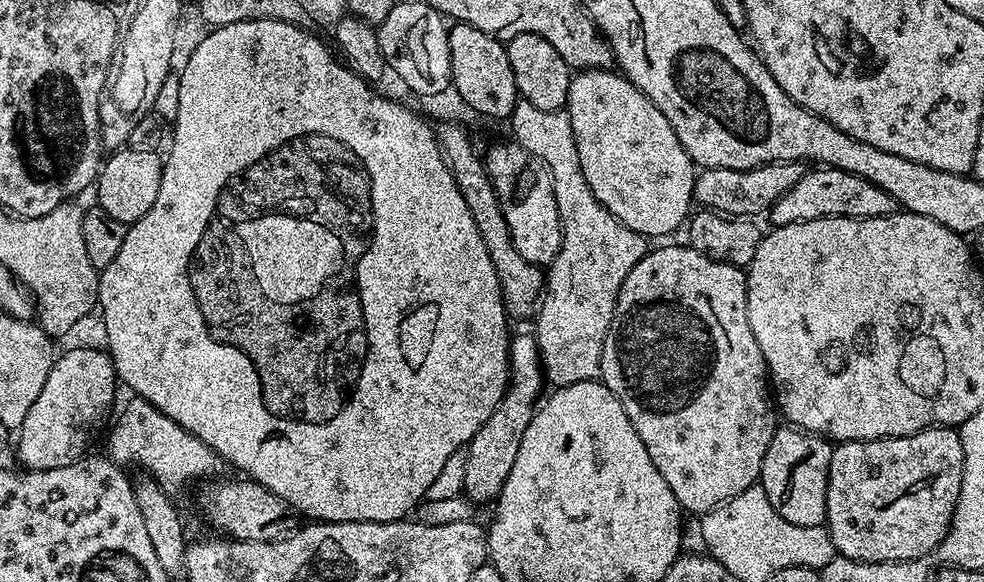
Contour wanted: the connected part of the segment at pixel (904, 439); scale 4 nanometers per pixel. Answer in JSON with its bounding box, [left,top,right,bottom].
[826,426,962,562]

